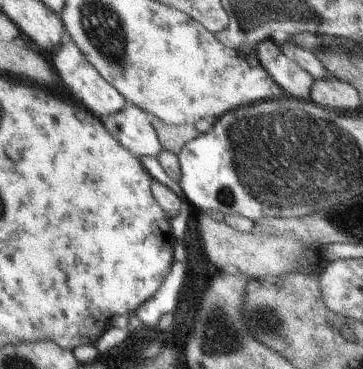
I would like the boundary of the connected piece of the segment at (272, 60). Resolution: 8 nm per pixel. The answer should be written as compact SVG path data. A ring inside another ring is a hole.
M275 41L258 42L254 54L261 67L268 70L269 75L277 81L285 94L310 100L309 92L314 82L312 75L289 59Z

